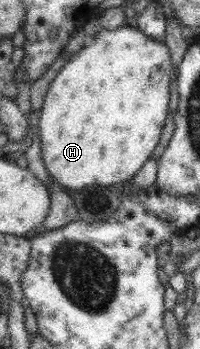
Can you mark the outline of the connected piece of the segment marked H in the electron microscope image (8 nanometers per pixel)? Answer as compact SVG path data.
M129 22L119 28L102 29L93 40L73 54L53 79L39 117L41 157L49 176L63 187L113 186L126 183L152 157L168 119L172 74L169 48L151 40Z

